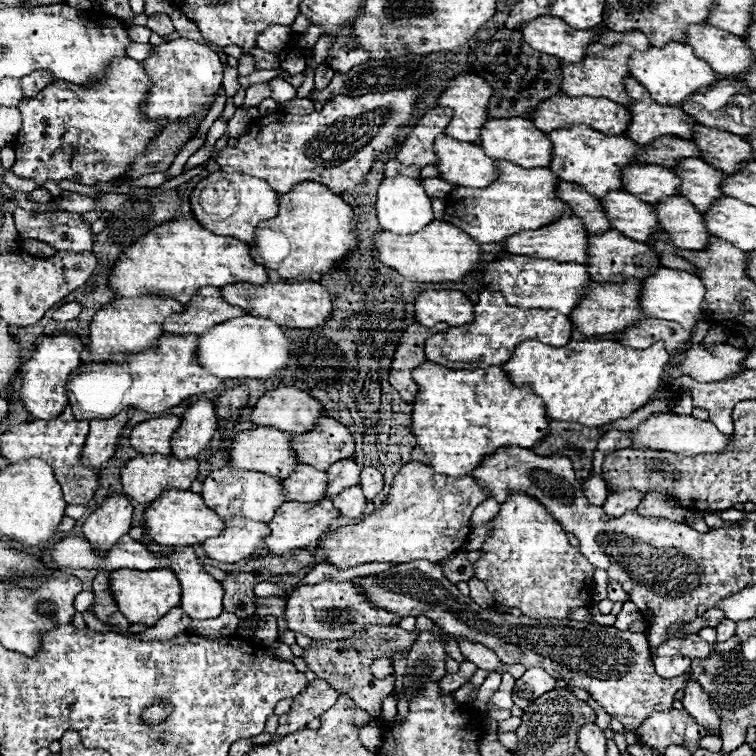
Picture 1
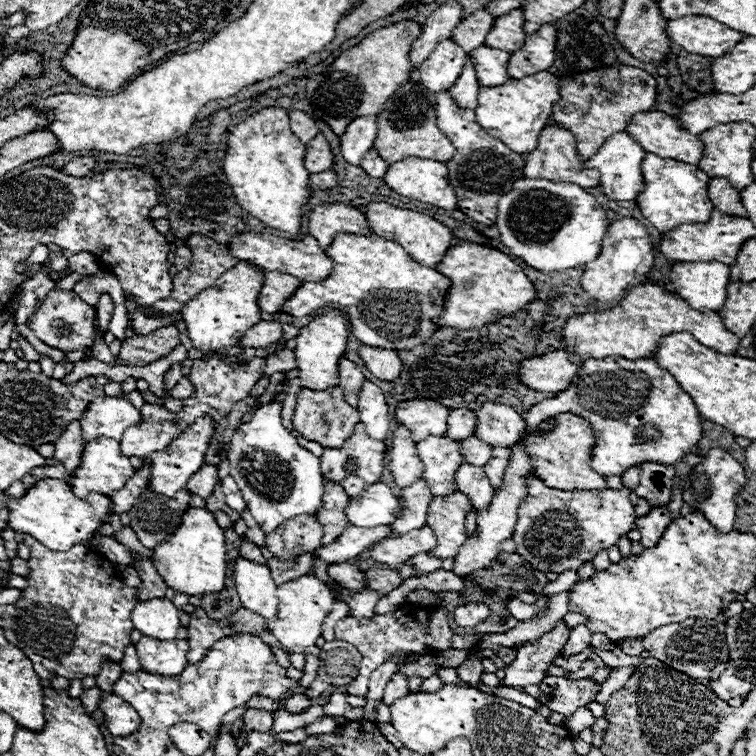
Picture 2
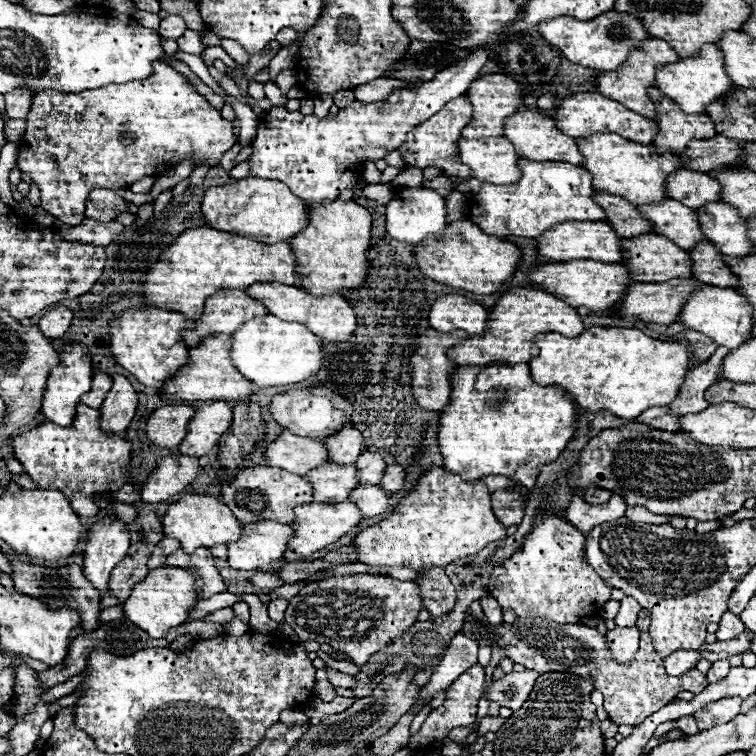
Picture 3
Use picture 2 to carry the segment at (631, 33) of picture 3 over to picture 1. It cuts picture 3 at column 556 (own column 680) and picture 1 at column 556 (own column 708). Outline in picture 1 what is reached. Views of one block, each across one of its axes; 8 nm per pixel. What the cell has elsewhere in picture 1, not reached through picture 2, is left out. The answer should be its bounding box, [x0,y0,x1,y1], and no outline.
[520,16,596,64]

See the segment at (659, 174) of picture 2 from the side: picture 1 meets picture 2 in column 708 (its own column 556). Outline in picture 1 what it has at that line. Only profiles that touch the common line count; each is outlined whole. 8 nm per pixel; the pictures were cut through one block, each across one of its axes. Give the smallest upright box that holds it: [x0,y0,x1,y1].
[442,162,572,244]

